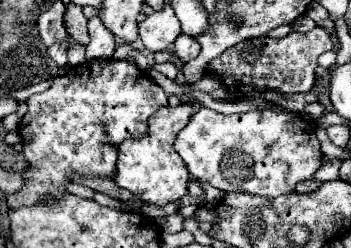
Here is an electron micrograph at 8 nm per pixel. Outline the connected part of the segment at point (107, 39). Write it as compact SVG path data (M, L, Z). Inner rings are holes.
M92 18L88 22L88 32L90 32L90 44L86 46L86 58L112 58L112 52L116 48L116 40L104 24L100 24L100 18Z

